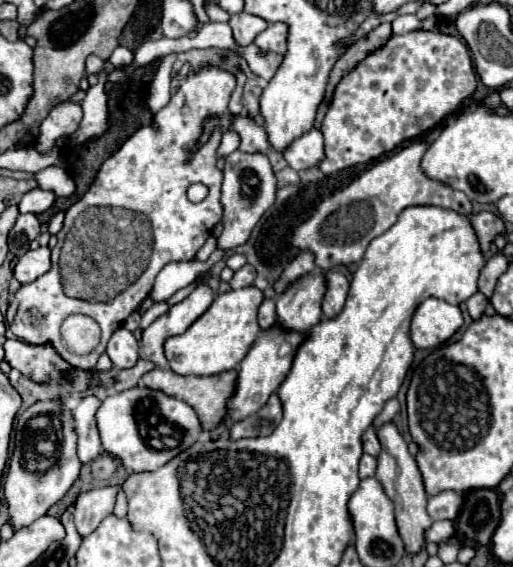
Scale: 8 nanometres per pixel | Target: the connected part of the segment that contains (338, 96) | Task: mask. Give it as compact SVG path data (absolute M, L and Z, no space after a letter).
M423 29L409 31L405 35L391 35L383 47L371 51L361 63L357 63L355 69L345 73L335 87L331 105L321 125L321 133L325 137L325 159L319 163L319 169L325 175L331 175L347 167L365 165L383 153L393 151L397 145L421 137L425 131L441 123L449 113L457 111L459 105L475 93L475 89L477 75L463 39Z

